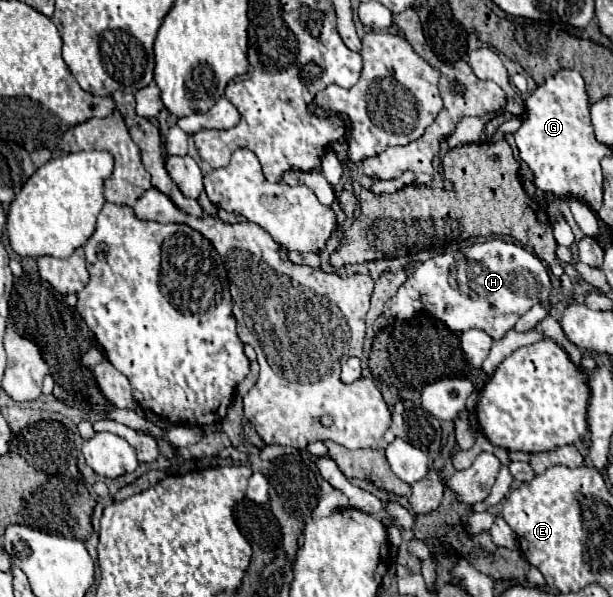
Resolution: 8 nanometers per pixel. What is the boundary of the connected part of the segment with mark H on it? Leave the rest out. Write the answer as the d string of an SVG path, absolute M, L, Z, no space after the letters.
M493 239L493 241L485 241L485 243L475 243L471 247L455 251L455 253L437 255L437 257L421 263L421 267L417 267L407 277L407 283L403 283L399 287L395 301L389 305L389 309L379 319L379 327L389 325L389 321L393 317L413 319L419 311L427 311L435 319L443 321L451 331L461 333L465 329L477 327L477 329L483 329L485 333L489 333L493 339L501 339L509 329L513 329L517 317L521 317L533 305L545 303L549 299L549 293L551 293L549 273L547 273L545 265L533 253L529 253L527 249L523 249L515 243Z

